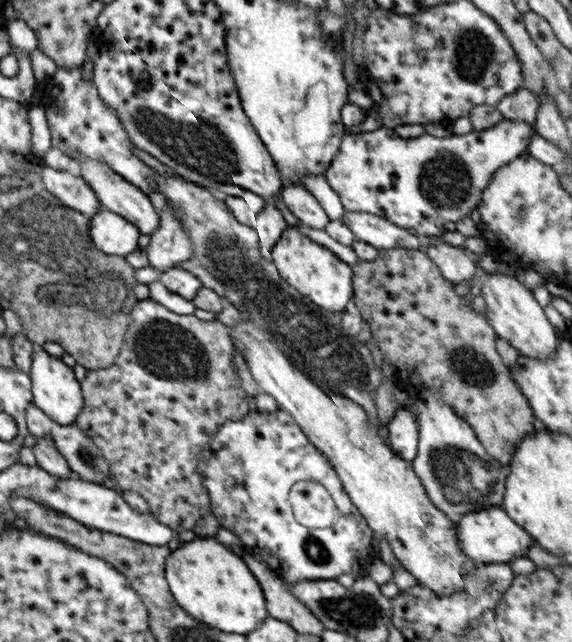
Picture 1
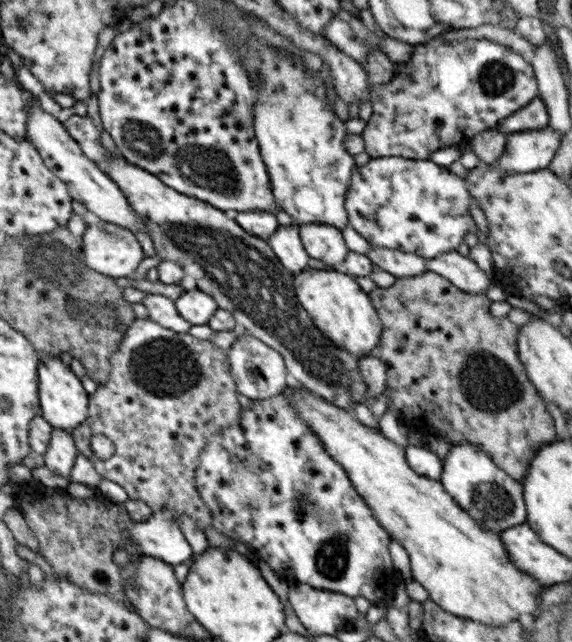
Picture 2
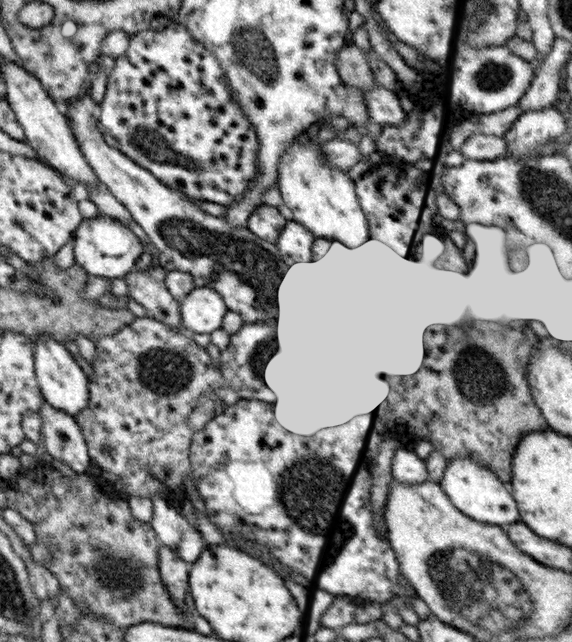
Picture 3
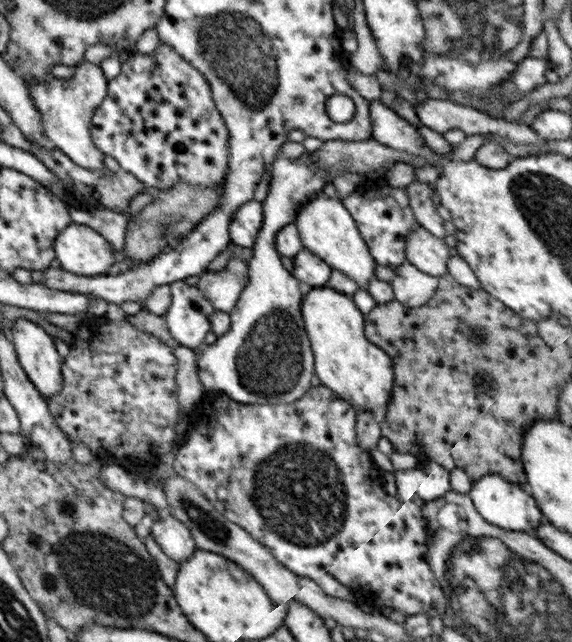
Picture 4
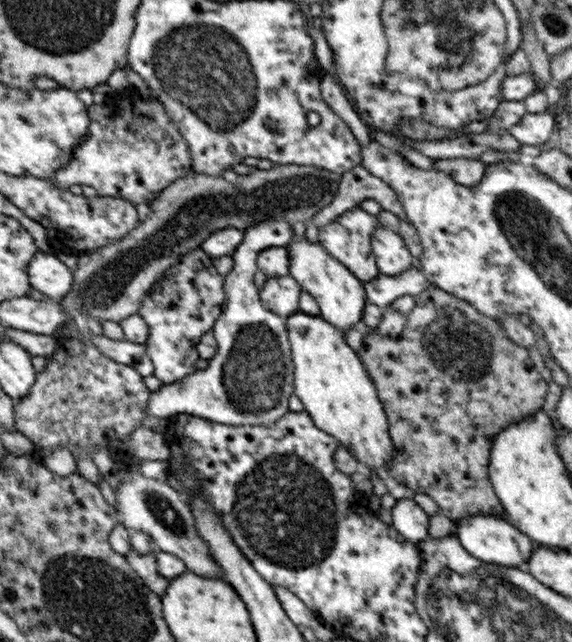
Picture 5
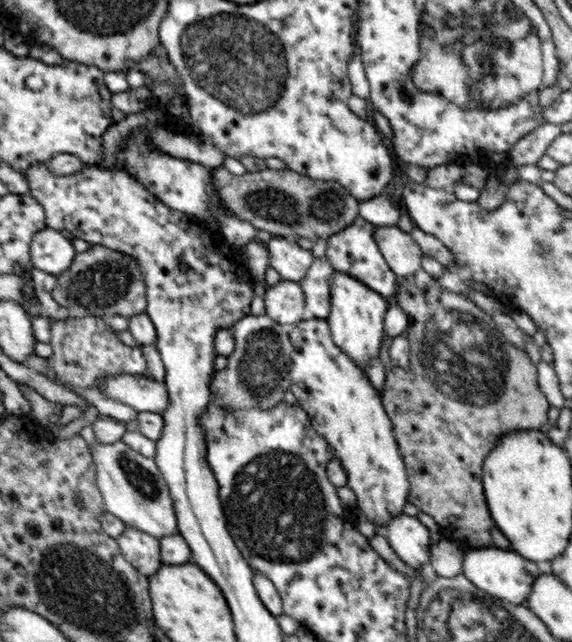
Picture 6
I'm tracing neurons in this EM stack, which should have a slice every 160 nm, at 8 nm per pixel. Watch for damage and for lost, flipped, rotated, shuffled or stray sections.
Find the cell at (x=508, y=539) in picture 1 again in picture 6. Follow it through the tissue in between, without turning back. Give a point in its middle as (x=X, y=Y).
(x=568, y=616)

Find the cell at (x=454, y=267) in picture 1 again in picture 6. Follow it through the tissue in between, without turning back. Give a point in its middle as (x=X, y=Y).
(x=401, y=254)

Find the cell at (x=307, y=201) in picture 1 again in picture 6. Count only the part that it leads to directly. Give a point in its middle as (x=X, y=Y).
(x=284, y=302)

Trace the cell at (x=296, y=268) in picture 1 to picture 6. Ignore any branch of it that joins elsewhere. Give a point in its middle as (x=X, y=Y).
(x=345, y=409)

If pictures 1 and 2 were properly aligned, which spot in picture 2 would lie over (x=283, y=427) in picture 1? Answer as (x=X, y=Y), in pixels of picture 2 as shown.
(x=296, y=442)

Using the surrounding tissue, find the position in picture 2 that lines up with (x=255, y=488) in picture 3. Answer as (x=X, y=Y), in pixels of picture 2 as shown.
(x=249, y=486)

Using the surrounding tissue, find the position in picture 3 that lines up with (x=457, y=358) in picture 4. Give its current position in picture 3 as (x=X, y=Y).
(x=455, y=351)

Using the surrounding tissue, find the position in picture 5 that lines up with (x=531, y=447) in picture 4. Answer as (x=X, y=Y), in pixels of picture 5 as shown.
(x=503, y=471)

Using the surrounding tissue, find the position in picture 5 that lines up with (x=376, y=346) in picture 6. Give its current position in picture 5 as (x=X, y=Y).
(x=367, y=337)

